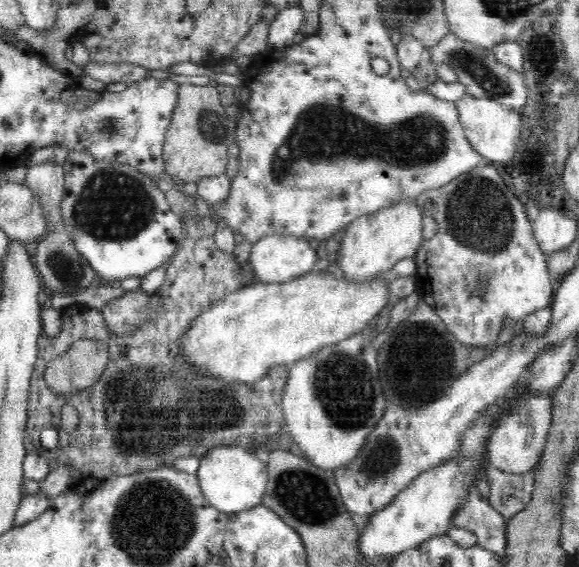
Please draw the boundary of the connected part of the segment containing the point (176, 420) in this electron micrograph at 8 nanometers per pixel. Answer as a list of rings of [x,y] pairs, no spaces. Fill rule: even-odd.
[[[201,217],[200,220],[182,218],[186,227],[186,236],[180,243],[176,254],[164,264],[166,268],[165,281],[152,295],[152,307],[149,317],[143,328],[133,335],[123,335],[114,338],[104,324],[104,317],[96,309],[88,312],[66,314],[63,318],[62,328],[55,337],[40,336],[37,340],[37,359],[34,363],[33,375],[29,388],[29,403],[27,425],[25,426],[27,445],[31,450],[38,452],[50,461],[50,468],[74,467],[80,469],[82,478],[120,476],[134,474],[138,471],[154,470],[156,468],[170,467],[170,462],[176,458],[201,456],[208,454],[216,446],[232,446],[238,444],[243,448],[262,444],[268,438],[276,436],[285,424],[282,395],[288,380],[289,365],[276,365],[269,368],[267,375],[253,383],[236,383],[226,379],[212,379],[200,375],[188,363],[176,361],[178,344],[186,330],[194,324],[200,314],[208,311],[216,302],[223,300],[232,291],[244,287],[242,277],[243,266],[236,263],[234,255],[220,251],[214,240],[217,234],[217,224],[210,217]],[[82,339],[106,341],[109,348],[109,361],[104,368],[98,382],[91,387],[79,390],[71,395],[56,395],[44,383],[44,372],[48,364],[64,354],[74,342]],[[65,404],[76,408],[80,415],[80,422],[76,430],[64,432],[61,427],[61,410]],[[51,427],[58,431],[58,446],[53,450],[46,450],[40,443],[40,431]]]

